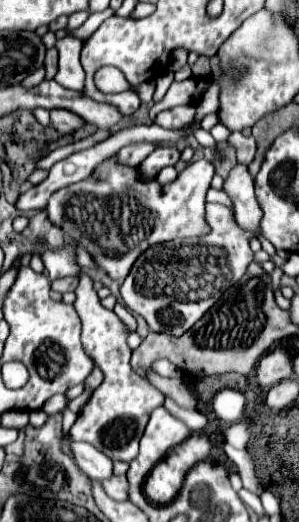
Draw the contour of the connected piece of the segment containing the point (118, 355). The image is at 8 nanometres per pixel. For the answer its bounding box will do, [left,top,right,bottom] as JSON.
[71,275,165,461]

